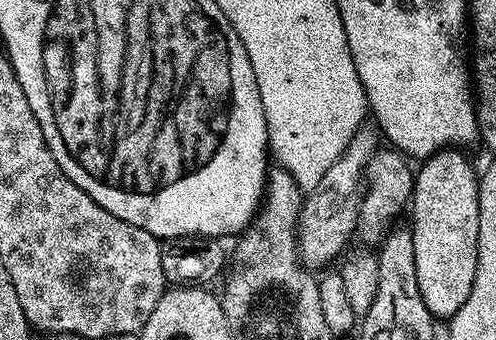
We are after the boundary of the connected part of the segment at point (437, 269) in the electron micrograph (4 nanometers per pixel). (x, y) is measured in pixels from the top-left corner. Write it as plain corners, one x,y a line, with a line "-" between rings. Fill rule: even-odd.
458,147
442,149
417,166
414,178
414,196
408,206
410,222
408,228
412,243
416,247
416,284
420,287
420,299
435,319
449,319
464,307
464,299
472,292
478,262
478,240
480,239
480,199
478,198
479,170
465,157

